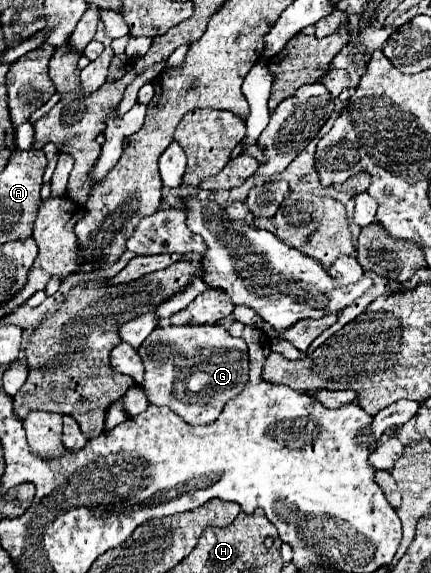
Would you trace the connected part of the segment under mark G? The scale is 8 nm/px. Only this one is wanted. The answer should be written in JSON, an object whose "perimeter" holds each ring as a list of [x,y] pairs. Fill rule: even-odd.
{"perimeter":[[[168,325],[158,327],[138,349],[146,375],[144,391],[154,405],[174,409],[186,423],[204,425],[218,419],[224,403],[236,397],[248,379],[248,351],[242,339],[230,337],[222,325]],[[180,351],[214,351],[180,357]]]}

